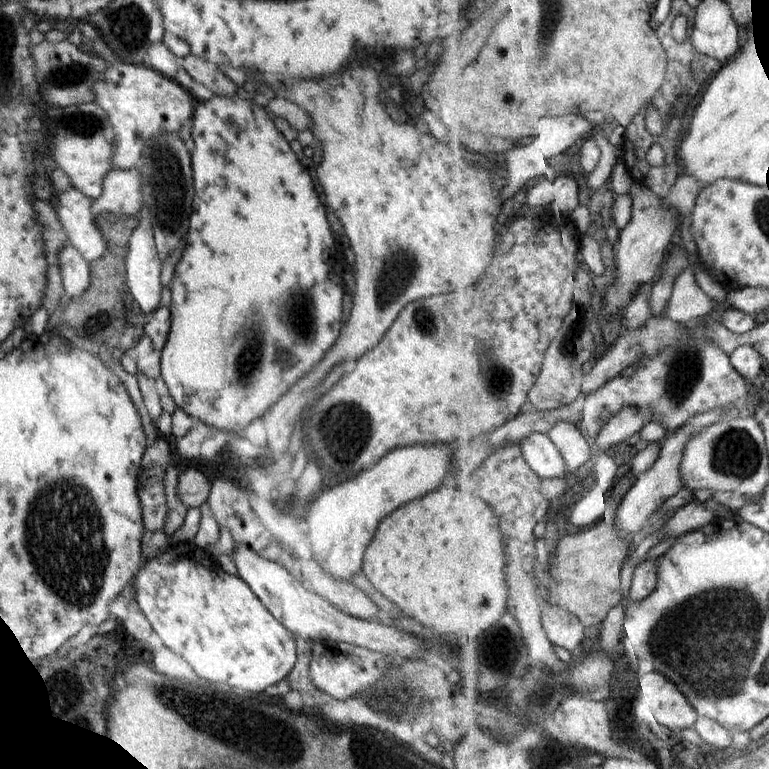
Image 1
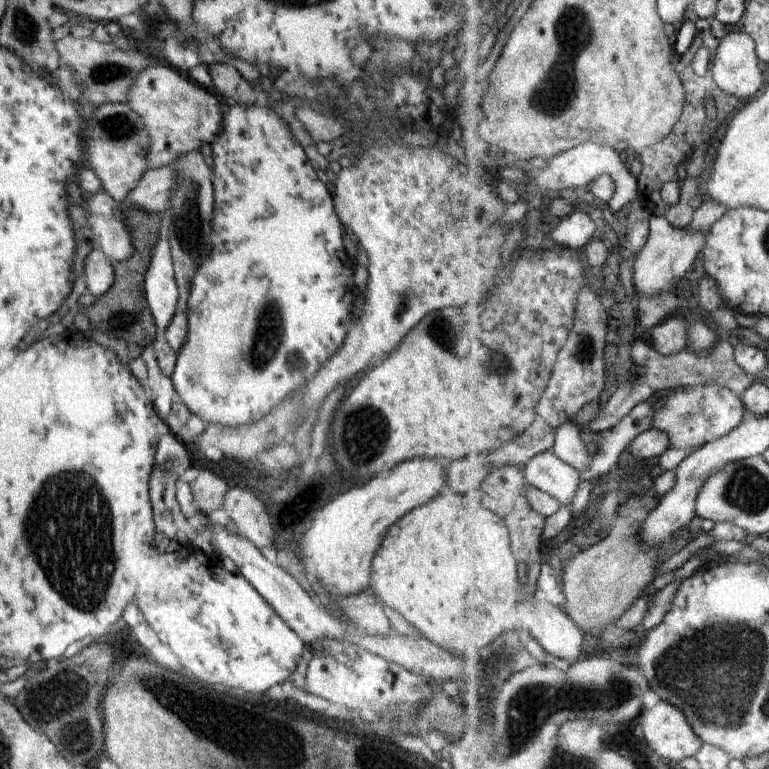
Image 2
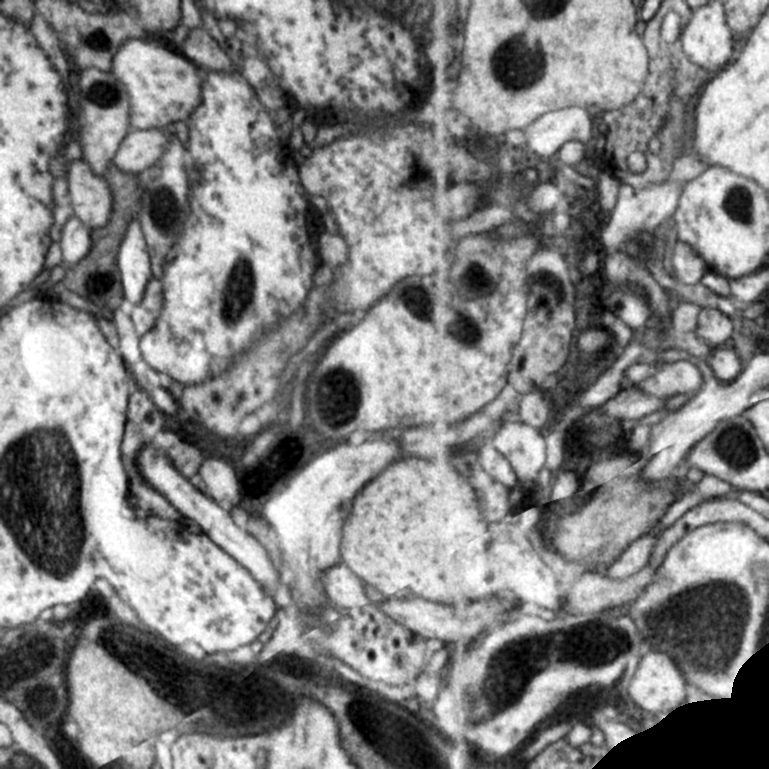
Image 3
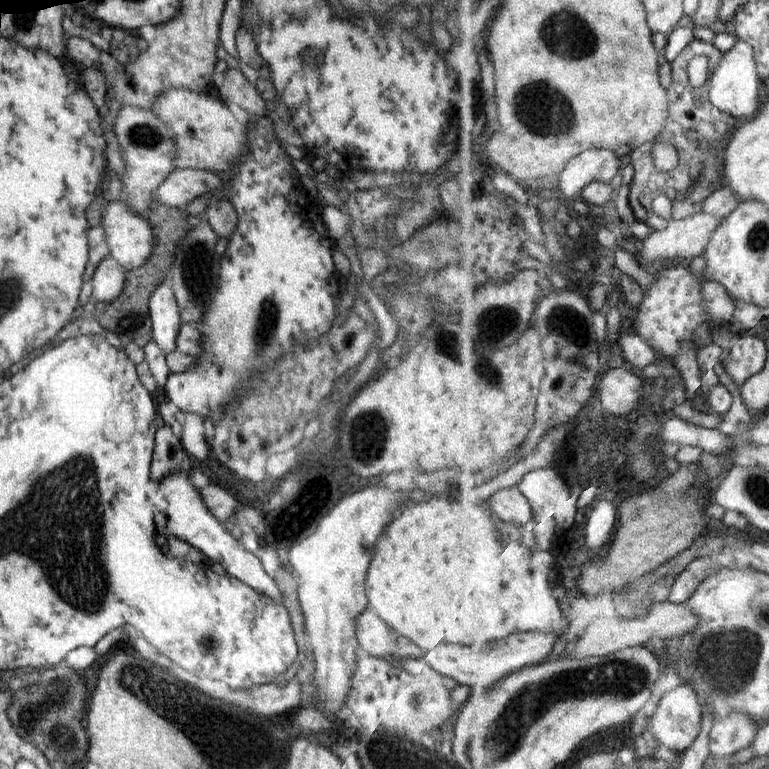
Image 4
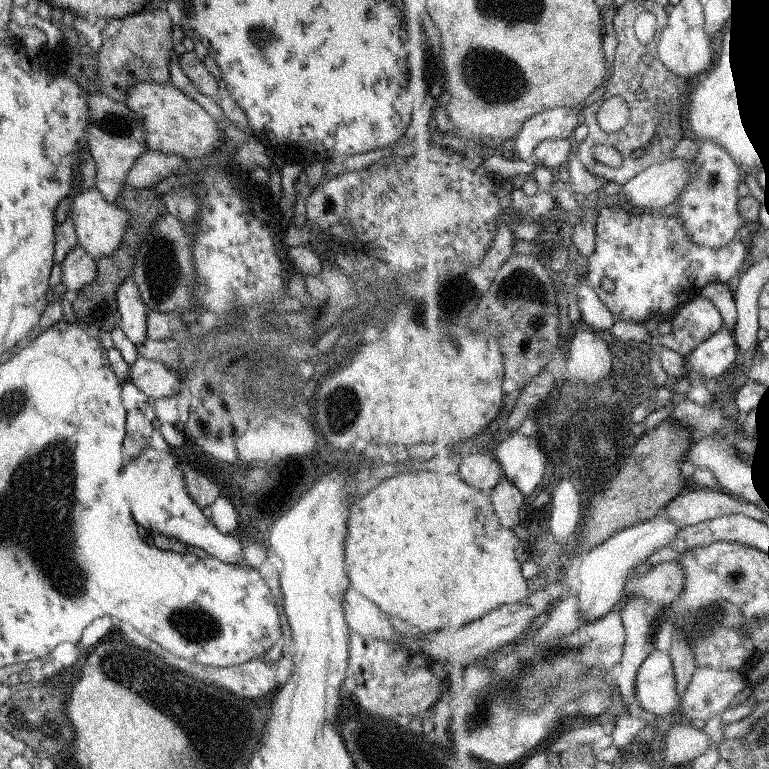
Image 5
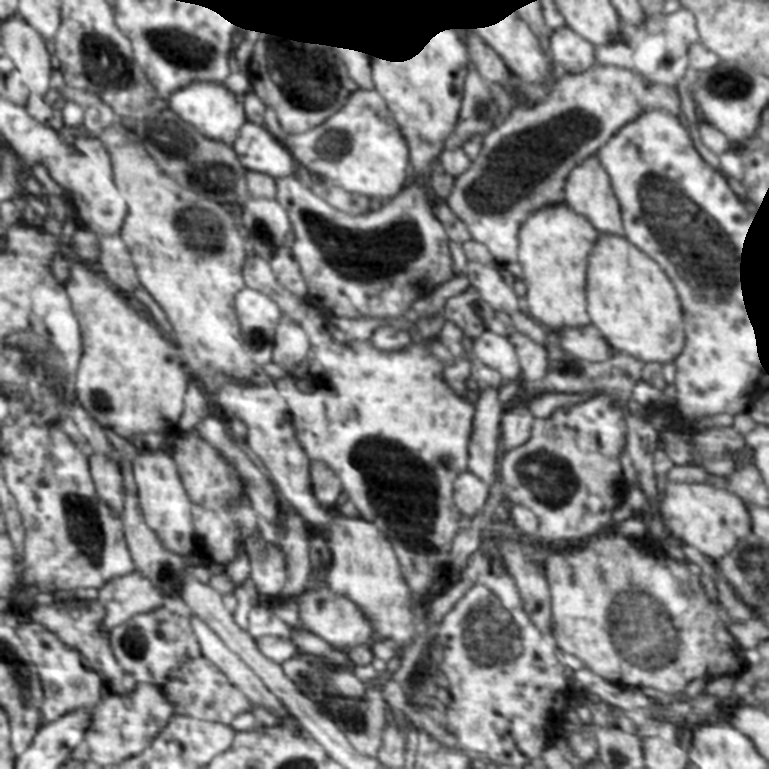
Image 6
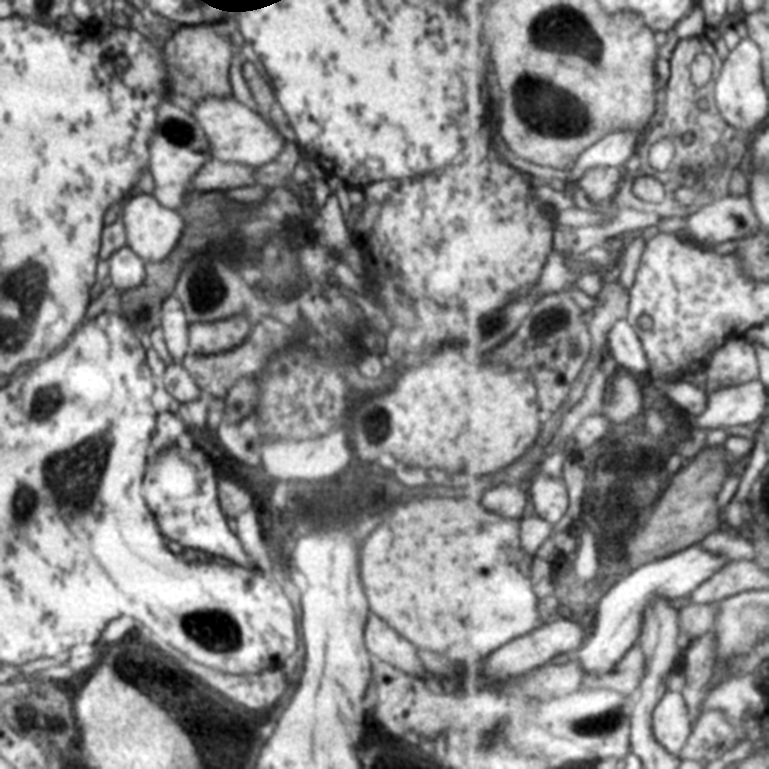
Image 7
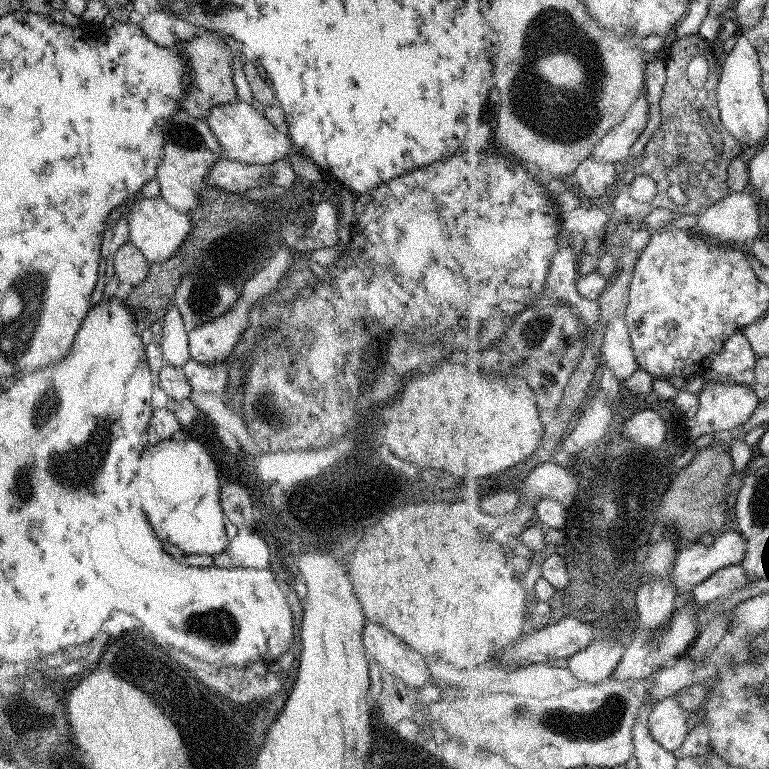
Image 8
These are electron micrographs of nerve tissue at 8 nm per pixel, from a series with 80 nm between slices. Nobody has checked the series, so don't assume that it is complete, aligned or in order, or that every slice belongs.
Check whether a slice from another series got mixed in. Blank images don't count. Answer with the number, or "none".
6

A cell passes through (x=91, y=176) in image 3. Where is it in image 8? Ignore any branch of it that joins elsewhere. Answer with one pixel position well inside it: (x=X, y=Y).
(x=158, y=230)

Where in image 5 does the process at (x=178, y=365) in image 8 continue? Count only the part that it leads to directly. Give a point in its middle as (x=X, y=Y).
(x=130, y=304)

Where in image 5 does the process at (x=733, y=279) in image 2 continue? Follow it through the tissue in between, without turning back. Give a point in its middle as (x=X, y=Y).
(x=711, y=207)

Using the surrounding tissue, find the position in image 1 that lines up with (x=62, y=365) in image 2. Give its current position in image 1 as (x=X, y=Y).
(x=52, y=366)

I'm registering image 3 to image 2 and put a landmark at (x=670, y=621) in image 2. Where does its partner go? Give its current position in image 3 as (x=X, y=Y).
(x=657, y=575)

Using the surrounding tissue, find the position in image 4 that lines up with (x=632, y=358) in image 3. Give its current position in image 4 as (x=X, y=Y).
(x=658, y=400)

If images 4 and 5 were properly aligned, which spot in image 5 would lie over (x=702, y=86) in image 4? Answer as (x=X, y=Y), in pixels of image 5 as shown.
(x=651, y=39)

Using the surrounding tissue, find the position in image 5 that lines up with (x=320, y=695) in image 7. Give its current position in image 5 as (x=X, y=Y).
(x=304, y=679)

